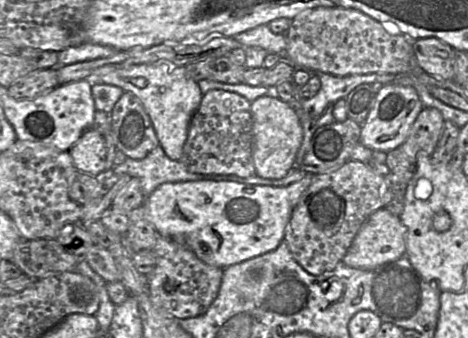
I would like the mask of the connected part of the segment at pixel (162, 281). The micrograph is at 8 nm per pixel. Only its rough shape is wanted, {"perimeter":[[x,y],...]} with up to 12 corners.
{"perimeter":[[161,235],[151,299],[177,319],[203,315],[224,268]]}

